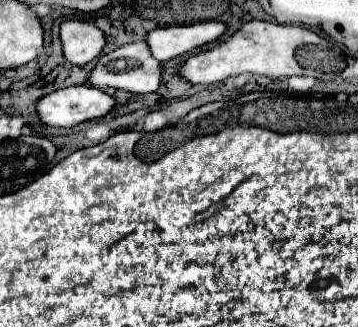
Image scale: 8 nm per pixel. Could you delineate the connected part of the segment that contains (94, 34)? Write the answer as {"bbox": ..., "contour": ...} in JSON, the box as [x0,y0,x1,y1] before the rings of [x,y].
{"bbox":[60,21,106,65],"contour":[[[62,21],[60,23],[60,41],[62,55],[72,65],[86,65],[102,53],[106,43],[104,33],[86,21]]]}

